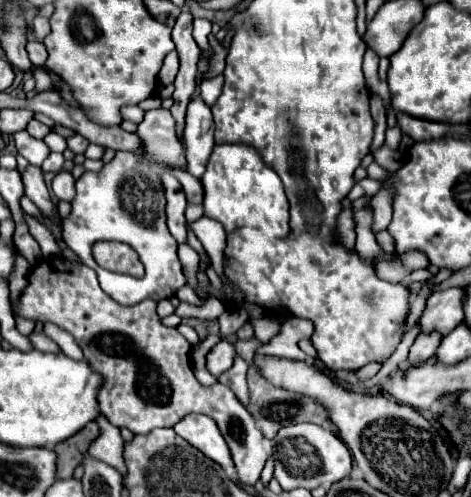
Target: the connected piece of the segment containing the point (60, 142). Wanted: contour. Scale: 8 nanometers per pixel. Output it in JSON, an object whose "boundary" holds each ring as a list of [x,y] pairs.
{"boundary":[[[49,132],[43,140],[47,142],[47,146],[49,146],[53,152],[63,152],[63,150],[67,148],[65,138],[63,138],[63,136],[59,136],[59,134],[55,134],[55,132]]]}

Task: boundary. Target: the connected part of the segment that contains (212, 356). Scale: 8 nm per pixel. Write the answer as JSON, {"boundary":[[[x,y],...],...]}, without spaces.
{"boundary":[[[221,340],[217,346],[213,346],[213,350],[207,354],[207,370],[219,378],[225,370],[231,368],[233,364],[233,356],[235,356],[235,346],[227,340]]]}

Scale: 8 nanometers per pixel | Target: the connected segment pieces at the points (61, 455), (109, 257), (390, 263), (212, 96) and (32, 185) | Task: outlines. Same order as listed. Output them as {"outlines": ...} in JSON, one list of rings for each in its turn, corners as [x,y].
{"outlines":[[[[89,422],[85,428],[81,428],[77,434],[73,434],[71,438],[59,442],[55,446],[55,454],[57,454],[57,480],[65,480],[73,476],[73,470],[79,466],[83,454],[89,448],[89,442],[99,434],[99,428],[95,426],[95,422]]],[[[97,242],[92,254],[97,264],[107,270],[136,278],[145,274],[144,266],[135,256],[135,252],[123,242]]],[[[399,254],[397,260],[377,260],[375,272],[381,280],[387,282],[403,282],[411,270],[425,268],[429,262],[423,258],[423,254]]],[[[215,76],[209,80],[201,82],[201,98],[209,104],[213,104],[219,96],[221,96],[221,88],[223,88],[223,76]]],[[[29,166],[21,176],[23,176],[23,184],[25,184],[25,196],[31,198],[45,216],[61,220],[61,214],[59,214],[57,206],[51,202],[51,194],[43,182],[41,168]]]]}

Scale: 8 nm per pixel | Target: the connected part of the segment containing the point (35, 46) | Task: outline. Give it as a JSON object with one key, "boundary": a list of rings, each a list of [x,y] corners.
{"boundary":[[[35,40],[27,41],[26,50],[31,63],[37,66],[43,66],[48,58],[48,52],[42,42]]]}

